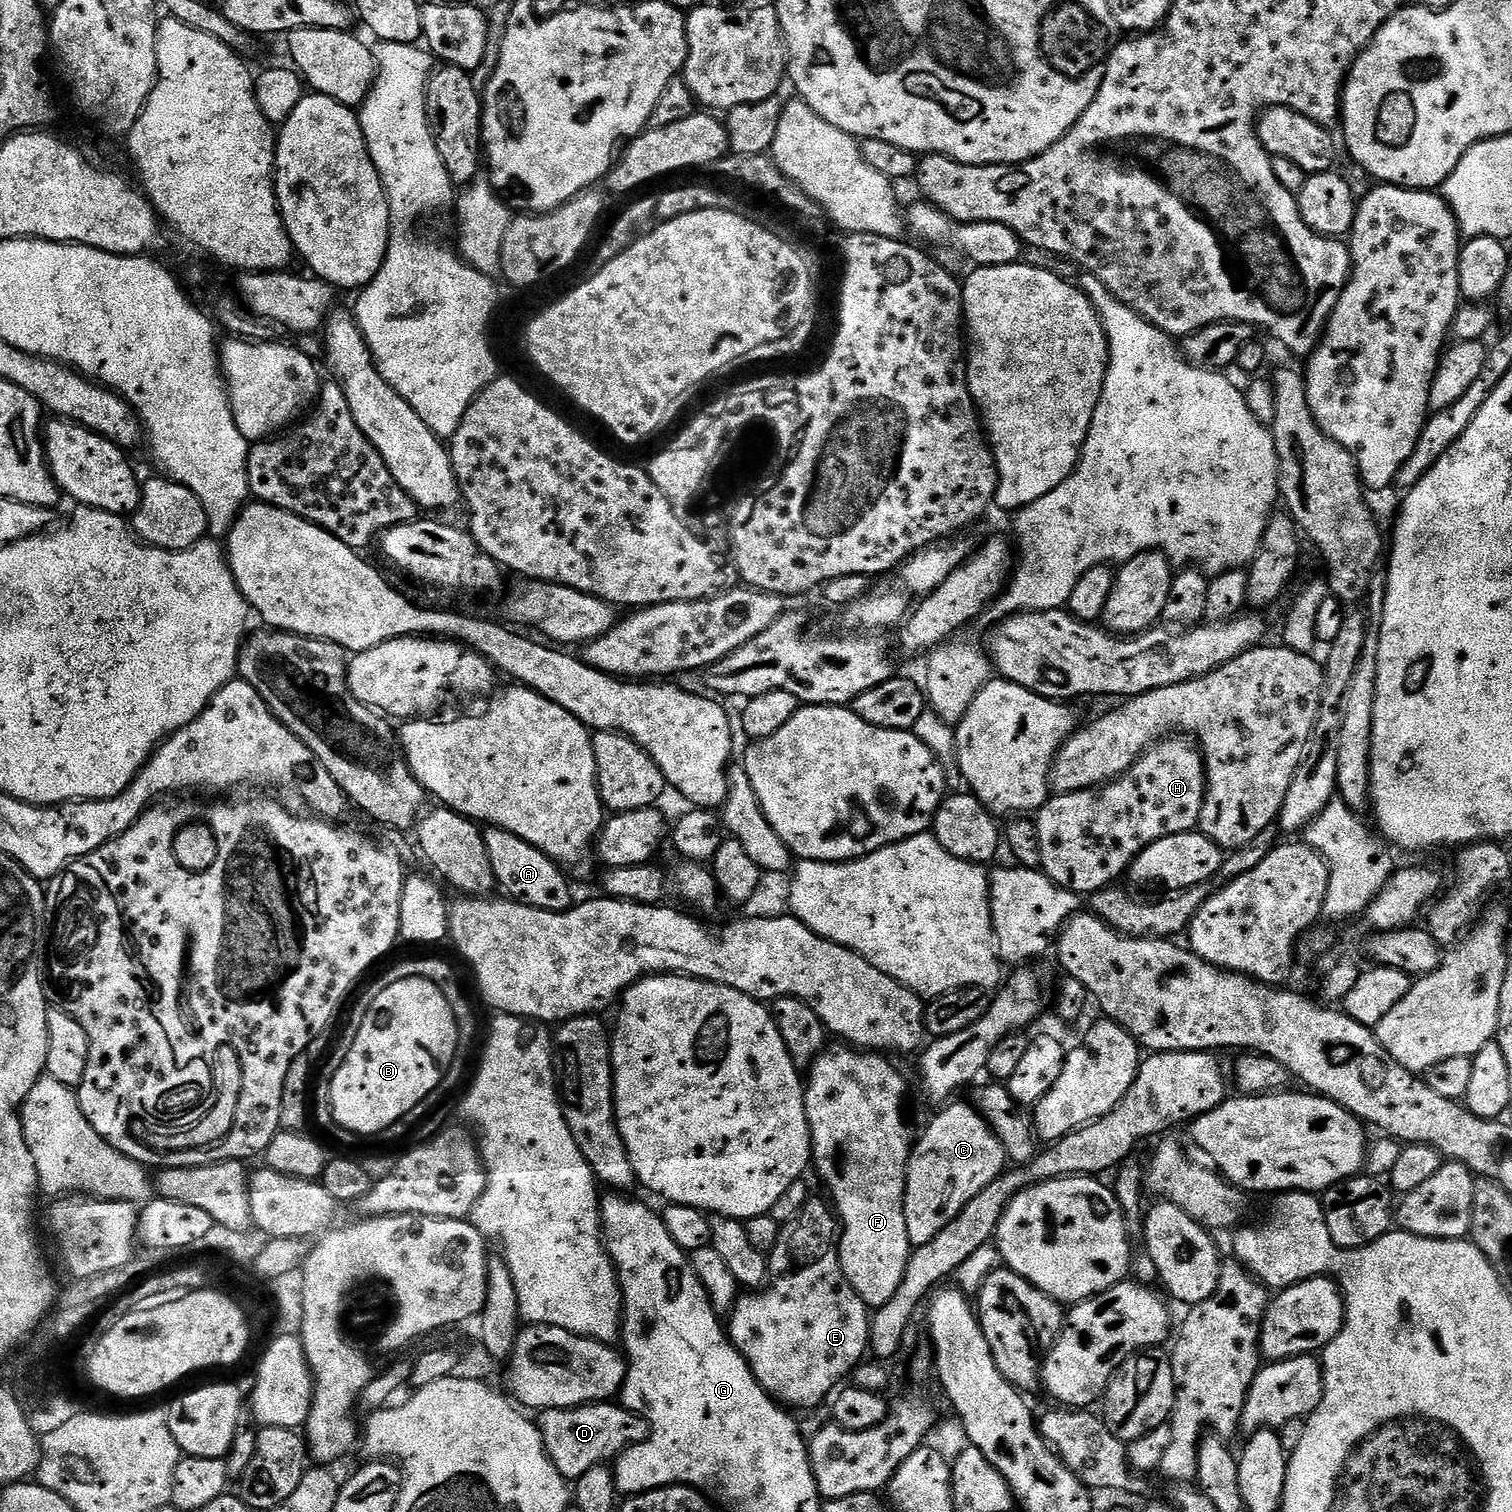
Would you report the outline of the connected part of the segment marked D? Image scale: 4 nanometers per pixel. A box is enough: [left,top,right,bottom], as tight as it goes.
[538,1402,648,1482]

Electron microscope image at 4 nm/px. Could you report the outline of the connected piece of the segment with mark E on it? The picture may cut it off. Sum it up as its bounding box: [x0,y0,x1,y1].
[726,1198,870,1409]

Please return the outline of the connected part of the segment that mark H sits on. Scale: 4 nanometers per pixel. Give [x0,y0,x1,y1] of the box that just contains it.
[1034,734,1206,894]

